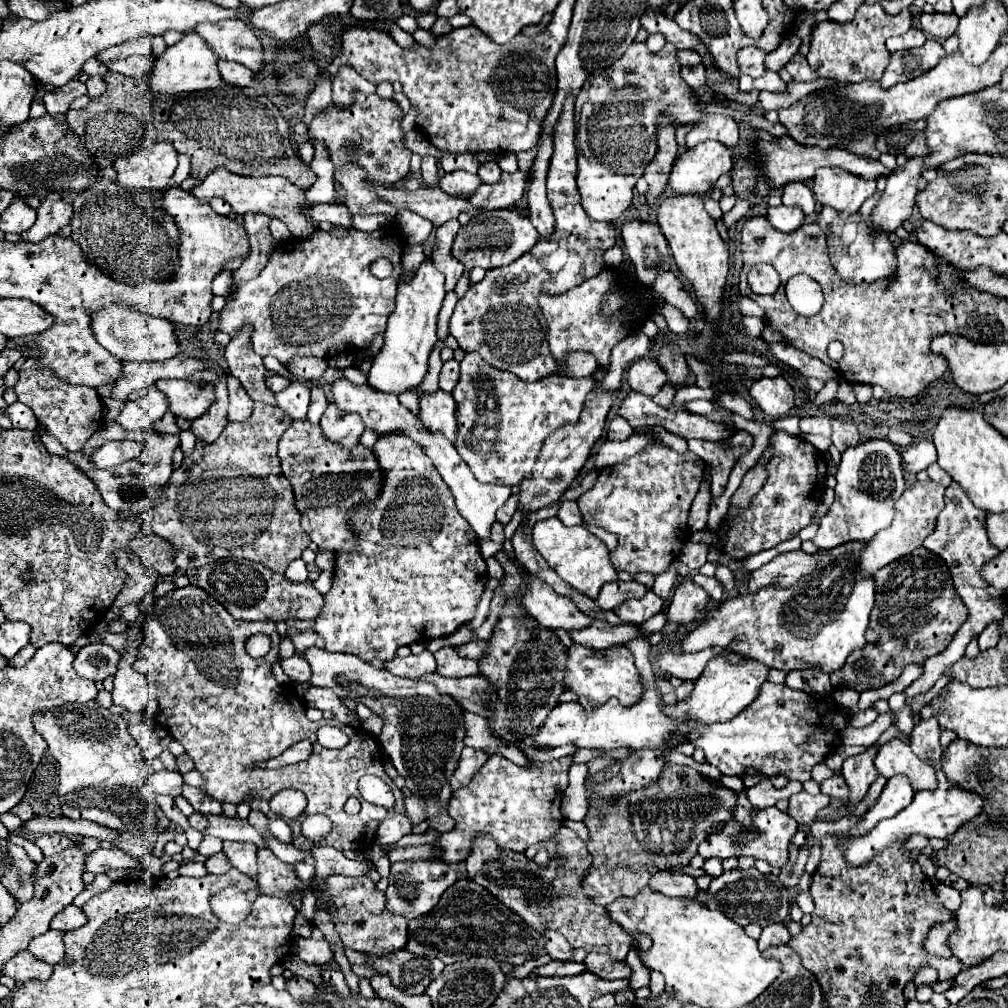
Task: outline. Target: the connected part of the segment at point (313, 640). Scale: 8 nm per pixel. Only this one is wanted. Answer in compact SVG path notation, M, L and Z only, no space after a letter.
M293 626L287 628L287 634L291 636L293 644L295 644L295 650L301 654L305 648L311 648L311 646L317 646L317 648L323 648L323 638L319 638L319 634L313 630L313 628L305 628L305 630L297 630Z

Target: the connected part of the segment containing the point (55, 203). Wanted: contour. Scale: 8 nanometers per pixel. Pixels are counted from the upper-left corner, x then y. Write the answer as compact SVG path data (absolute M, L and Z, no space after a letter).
M49 192L45 198L41 198L35 224L21 236L23 240L41 242L43 238L57 234L63 226L67 226L71 216L73 216L73 206L63 196L59 196L59 192Z

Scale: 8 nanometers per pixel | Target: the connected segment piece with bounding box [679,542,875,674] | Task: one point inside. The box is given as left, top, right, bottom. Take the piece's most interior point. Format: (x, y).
(817, 623)

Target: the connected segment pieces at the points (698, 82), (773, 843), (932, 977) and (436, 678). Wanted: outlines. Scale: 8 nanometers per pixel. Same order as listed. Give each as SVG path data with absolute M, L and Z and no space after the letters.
M703 64L697 66L683 66L683 80L691 84L691 88L699 88L705 84L705 68Z
M773 806L773 808L759 810L753 816L753 822L755 822L755 830L757 830L755 834L739 836L739 824L729 824L723 832L709 836L707 840L703 840L699 844L699 856L701 858L739 858L739 856L753 856L753 858L759 858L759 860L769 862L775 868L783 868L787 864L789 842L791 842L791 838L797 832L795 820L787 812L781 812L781 810L777 810Z
M931 966L922 967L913 980L917 986L921 984L932 984L937 980L937 973Z
M431 672L431 674L425 674L415 680L427 680L427 682L435 684L439 688L439 692L455 698L457 704L461 704L461 708L467 712L475 712L479 716L491 716L491 710L487 710L487 706L483 704L481 696L479 696L481 688L489 688L489 684L487 684L487 680L483 680L483 676L445 678L445 676L439 676L437 672Z

